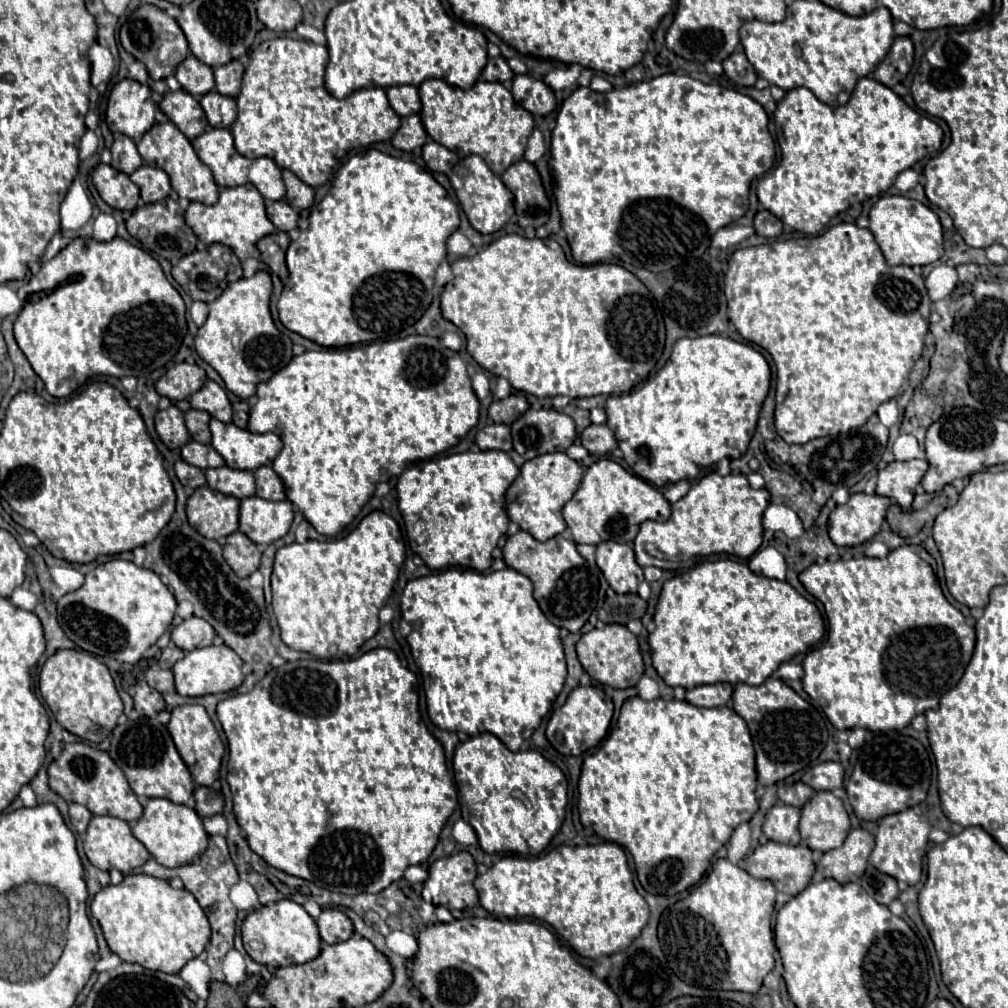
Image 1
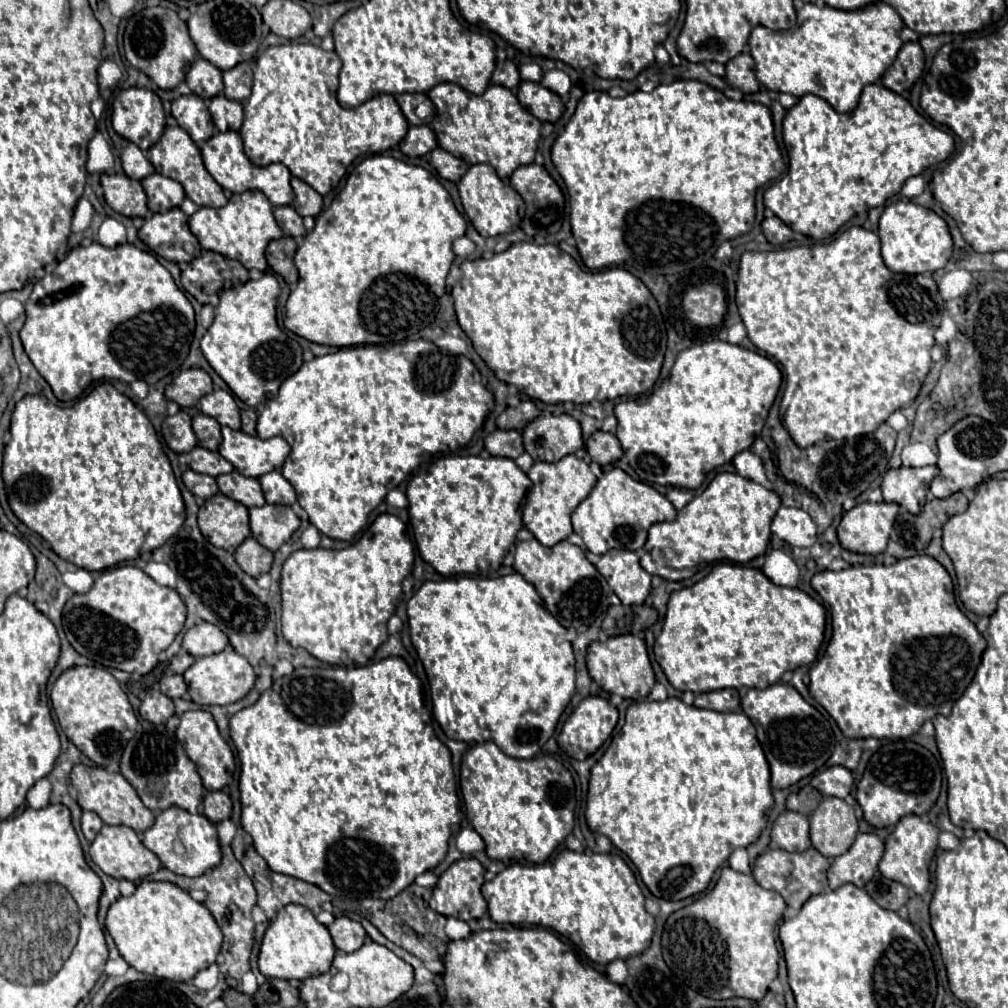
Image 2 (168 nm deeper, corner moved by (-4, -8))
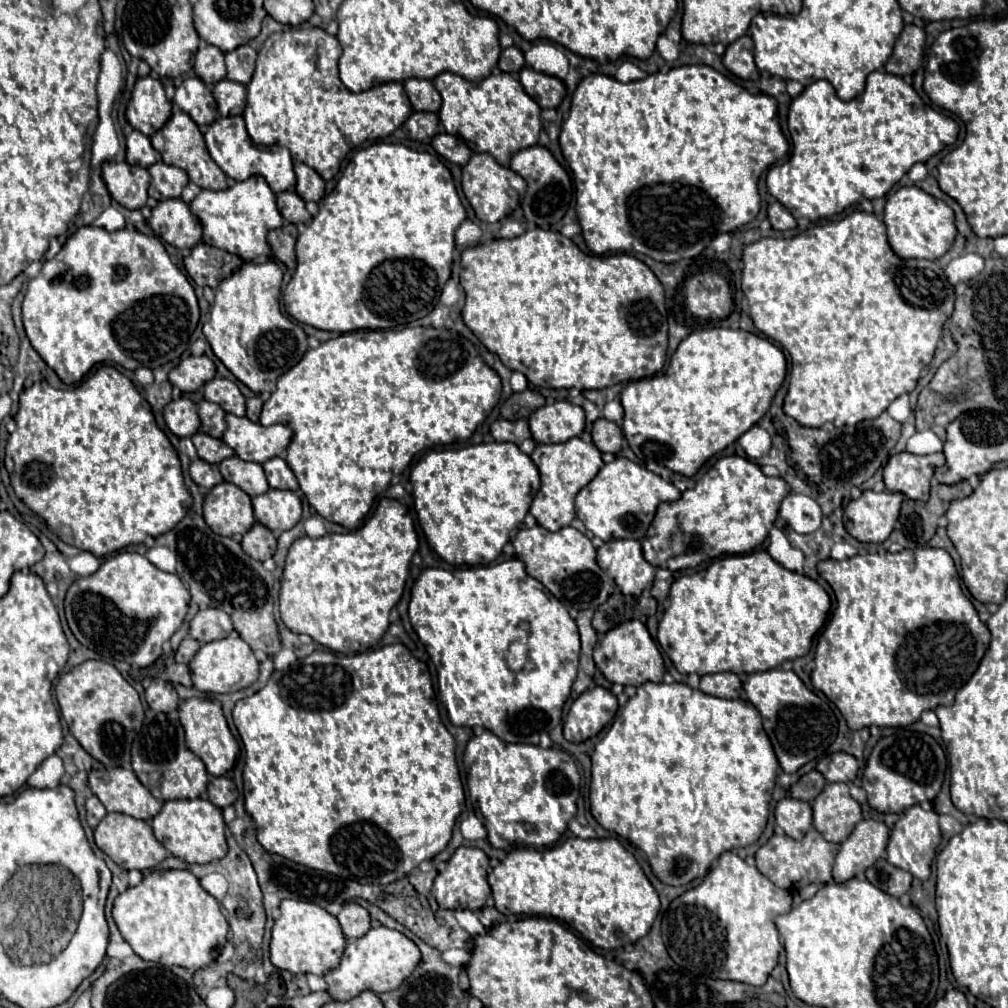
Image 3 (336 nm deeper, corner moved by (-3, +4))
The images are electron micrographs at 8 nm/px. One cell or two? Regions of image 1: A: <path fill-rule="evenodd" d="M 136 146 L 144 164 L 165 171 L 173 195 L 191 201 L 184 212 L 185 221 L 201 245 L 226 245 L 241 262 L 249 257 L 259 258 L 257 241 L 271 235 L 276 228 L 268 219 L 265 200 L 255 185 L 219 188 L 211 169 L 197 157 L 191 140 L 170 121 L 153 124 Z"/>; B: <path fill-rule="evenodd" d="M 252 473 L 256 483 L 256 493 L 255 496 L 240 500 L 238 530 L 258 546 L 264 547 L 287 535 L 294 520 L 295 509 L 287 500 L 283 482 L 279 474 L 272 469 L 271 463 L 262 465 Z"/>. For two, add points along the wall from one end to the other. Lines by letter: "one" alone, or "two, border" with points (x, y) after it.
A: two, border (220, 188), (217, 200), (212, 204), (197, 201), (191, 202)
B: two, border (255, 496), (273, 501), (286, 500)

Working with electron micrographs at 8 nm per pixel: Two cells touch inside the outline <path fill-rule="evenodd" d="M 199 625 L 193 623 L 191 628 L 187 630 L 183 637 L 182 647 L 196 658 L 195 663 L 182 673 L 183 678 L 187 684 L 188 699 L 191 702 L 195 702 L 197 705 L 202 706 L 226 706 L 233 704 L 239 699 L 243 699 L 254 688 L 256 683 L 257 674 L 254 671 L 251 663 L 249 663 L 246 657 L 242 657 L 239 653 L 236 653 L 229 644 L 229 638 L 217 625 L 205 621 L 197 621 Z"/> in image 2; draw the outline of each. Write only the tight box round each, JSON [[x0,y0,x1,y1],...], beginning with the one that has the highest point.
[[182,621,230,657],[182,647,257,706]]

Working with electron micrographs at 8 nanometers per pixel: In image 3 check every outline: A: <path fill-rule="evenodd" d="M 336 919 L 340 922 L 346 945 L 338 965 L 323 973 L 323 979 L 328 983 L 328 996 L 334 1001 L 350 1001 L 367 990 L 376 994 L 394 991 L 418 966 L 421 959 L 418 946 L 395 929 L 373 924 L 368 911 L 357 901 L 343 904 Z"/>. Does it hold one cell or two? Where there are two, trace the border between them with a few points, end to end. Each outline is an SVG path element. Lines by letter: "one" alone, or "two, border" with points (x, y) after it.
A: two, border (373, 924), (360, 936), (346, 940)

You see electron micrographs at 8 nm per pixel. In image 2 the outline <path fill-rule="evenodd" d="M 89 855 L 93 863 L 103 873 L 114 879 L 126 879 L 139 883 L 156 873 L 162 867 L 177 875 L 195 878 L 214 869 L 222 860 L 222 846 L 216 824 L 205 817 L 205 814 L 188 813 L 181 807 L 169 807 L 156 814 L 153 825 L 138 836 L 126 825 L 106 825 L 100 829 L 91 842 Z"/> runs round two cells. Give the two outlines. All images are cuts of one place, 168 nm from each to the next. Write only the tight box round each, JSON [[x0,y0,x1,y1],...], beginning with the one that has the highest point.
[[142,807,222,878],[89,825,162,883]]

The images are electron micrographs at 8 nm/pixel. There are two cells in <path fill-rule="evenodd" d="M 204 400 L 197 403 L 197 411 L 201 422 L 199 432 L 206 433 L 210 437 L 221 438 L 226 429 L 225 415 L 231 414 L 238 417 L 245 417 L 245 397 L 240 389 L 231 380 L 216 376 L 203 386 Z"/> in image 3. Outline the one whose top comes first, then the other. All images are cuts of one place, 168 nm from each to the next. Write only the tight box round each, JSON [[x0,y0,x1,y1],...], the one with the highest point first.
[[203,376,245,417],[197,400,227,438]]

